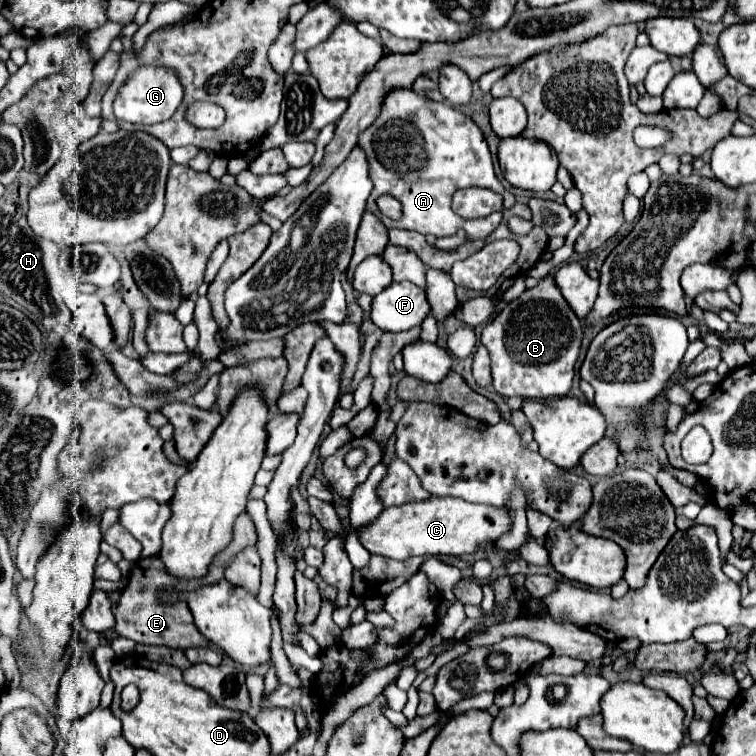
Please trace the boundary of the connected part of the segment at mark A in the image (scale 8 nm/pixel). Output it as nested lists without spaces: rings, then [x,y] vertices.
[[[397,89],[387,95],[383,103],[383,113],[379,119],[359,135],[359,145],[363,145],[373,179],[373,193],[367,201],[367,209],[381,217],[377,207],[379,195],[395,197],[401,207],[401,219],[381,219],[387,229],[401,227],[419,231],[423,235],[431,233],[435,237],[453,237],[459,229],[467,233],[467,239],[489,237],[503,219],[503,213],[491,213],[485,219],[465,221],[451,209],[451,195],[463,187],[487,187],[503,195],[503,207],[511,209],[515,197],[501,185],[495,177],[491,153],[487,141],[471,117],[463,115],[451,105],[431,101],[417,95],[413,89]]]

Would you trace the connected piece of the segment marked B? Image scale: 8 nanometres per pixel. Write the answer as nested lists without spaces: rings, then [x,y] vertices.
[[[547,275],[533,289],[523,291],[519,299],[507,303],[505,309],[501,309],[483,329],[481,343],[491,355],[491,377],[495,391],[503,397],[565,397],[573,383],[581,337],[583,323],[571,311],[553,275]]]

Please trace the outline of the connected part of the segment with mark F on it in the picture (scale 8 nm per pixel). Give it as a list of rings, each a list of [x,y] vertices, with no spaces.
[[[409,281],[391,283],[371,301],[371,321],[381,331],[407,331],[421,325],[429,311],[427,295]]]

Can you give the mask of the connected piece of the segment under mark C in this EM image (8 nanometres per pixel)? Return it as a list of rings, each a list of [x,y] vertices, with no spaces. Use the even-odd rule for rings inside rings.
[[[429,497],[419,503],[407,503],[399,507],[387,507],[359,537],[369,553],[409,559],[413,555],[465,555],[491,547],[501,535],[511,533],[513,511],[507,507],[467,503],[459,497]]]

